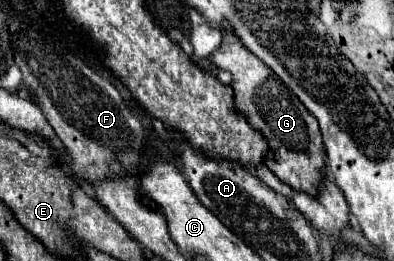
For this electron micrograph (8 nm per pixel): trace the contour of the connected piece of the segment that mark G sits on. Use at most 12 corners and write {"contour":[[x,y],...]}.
{"contour":[[228,22],[210,62],[280,182],[316,194],[318,122]]}

